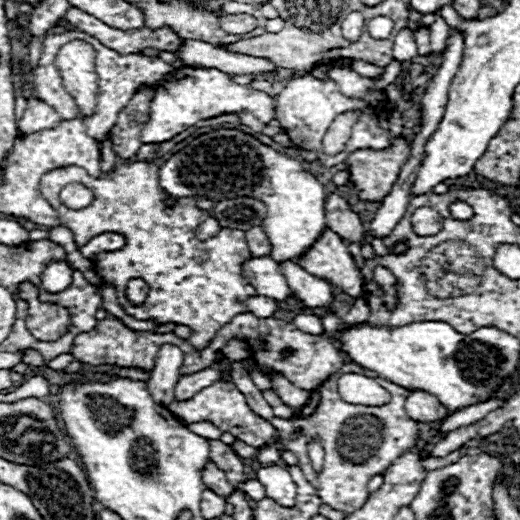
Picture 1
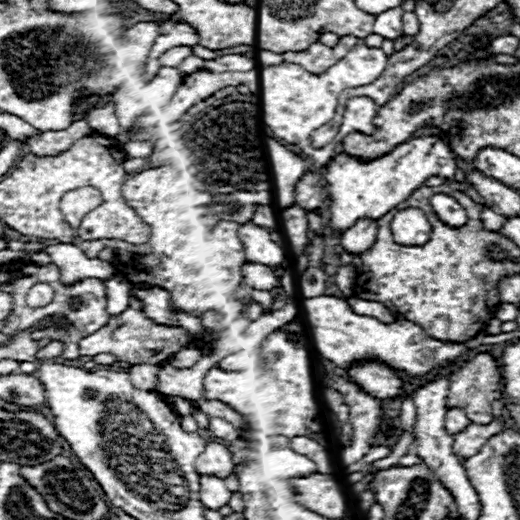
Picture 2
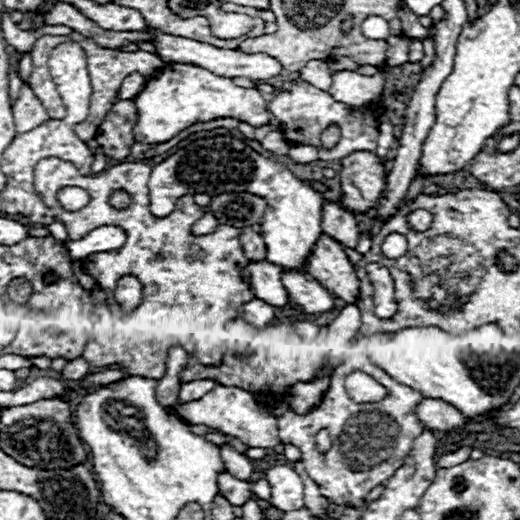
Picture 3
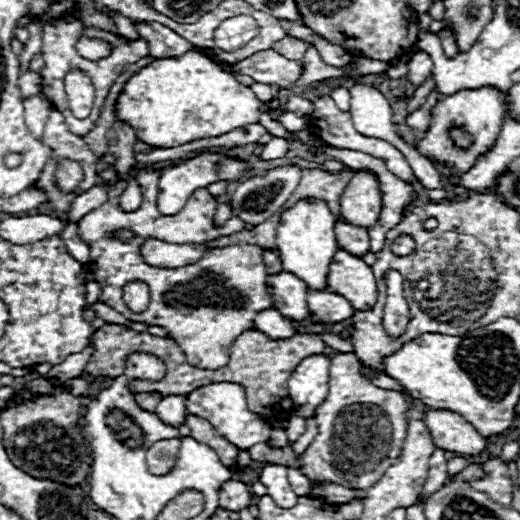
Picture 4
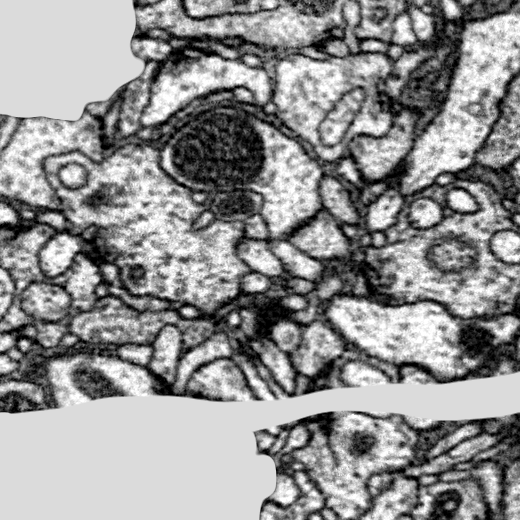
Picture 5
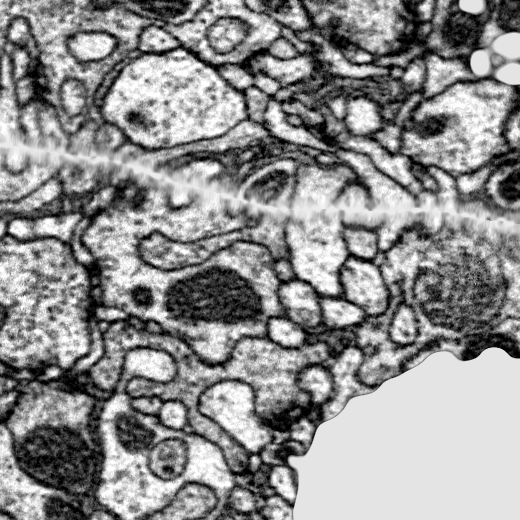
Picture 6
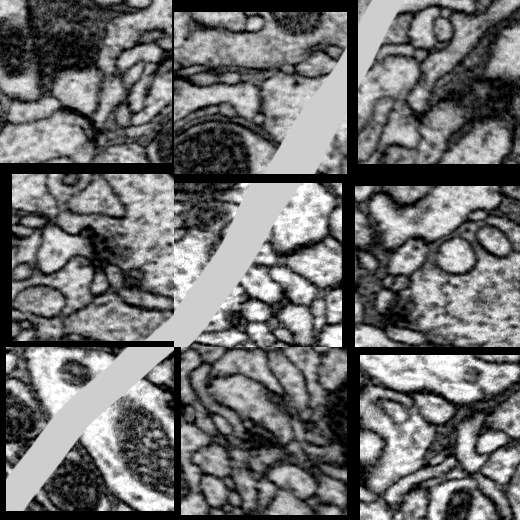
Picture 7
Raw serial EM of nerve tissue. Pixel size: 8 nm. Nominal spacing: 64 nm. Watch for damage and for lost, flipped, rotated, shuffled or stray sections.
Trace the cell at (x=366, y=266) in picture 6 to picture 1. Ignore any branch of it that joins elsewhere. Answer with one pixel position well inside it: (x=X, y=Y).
(x=330, y=258)

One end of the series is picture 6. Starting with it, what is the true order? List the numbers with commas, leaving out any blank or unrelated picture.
6, 4, 3, 1, 5, 7, 2

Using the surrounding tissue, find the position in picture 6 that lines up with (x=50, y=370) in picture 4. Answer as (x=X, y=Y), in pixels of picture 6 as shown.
(x=56, y=371)

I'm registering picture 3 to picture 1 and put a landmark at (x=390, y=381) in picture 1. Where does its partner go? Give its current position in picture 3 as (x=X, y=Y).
(x=398, y=381)

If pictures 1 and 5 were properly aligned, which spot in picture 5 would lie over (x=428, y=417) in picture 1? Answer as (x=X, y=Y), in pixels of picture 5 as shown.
(x=428, y=431)

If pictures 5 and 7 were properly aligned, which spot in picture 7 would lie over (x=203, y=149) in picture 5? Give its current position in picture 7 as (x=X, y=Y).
(x=191, y=164)

